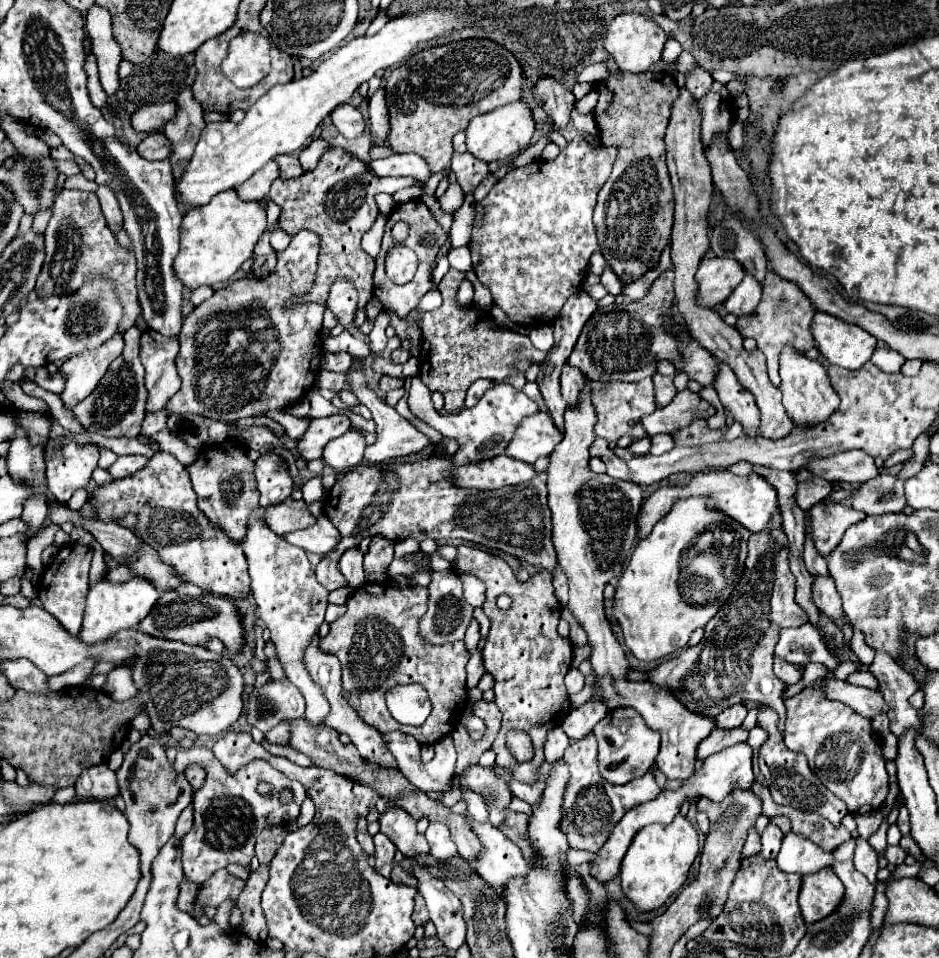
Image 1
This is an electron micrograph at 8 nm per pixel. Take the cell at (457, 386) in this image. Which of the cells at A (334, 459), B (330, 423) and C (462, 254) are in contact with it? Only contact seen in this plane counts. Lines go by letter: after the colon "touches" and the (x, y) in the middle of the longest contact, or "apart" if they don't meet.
A: apart
B: apart
C: touches (458, 270)

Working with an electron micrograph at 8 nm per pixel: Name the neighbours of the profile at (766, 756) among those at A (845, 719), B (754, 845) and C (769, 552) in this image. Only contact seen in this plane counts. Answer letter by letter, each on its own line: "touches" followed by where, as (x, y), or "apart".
A: touches (814, 773)
B: apart
C: touches (778, 717)

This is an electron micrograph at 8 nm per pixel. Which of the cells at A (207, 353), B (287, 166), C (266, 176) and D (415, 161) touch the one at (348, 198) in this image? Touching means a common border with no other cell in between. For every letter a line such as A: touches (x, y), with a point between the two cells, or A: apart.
A: touches (318, 255)
B: touches (291, 178)
C: touches (271, 184)
D: touches (417, 179)

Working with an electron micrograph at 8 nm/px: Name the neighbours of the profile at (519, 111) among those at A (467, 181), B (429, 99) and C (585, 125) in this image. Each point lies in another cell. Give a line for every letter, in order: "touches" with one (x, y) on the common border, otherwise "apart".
A: touches (477, 158)
B: touches (489, 111)
C: apart

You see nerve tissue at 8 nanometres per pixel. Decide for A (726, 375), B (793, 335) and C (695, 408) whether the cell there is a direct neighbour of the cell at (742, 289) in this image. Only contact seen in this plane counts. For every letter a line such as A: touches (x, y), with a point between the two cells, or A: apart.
A: apart
B: touches (757, 304)
C: apart

